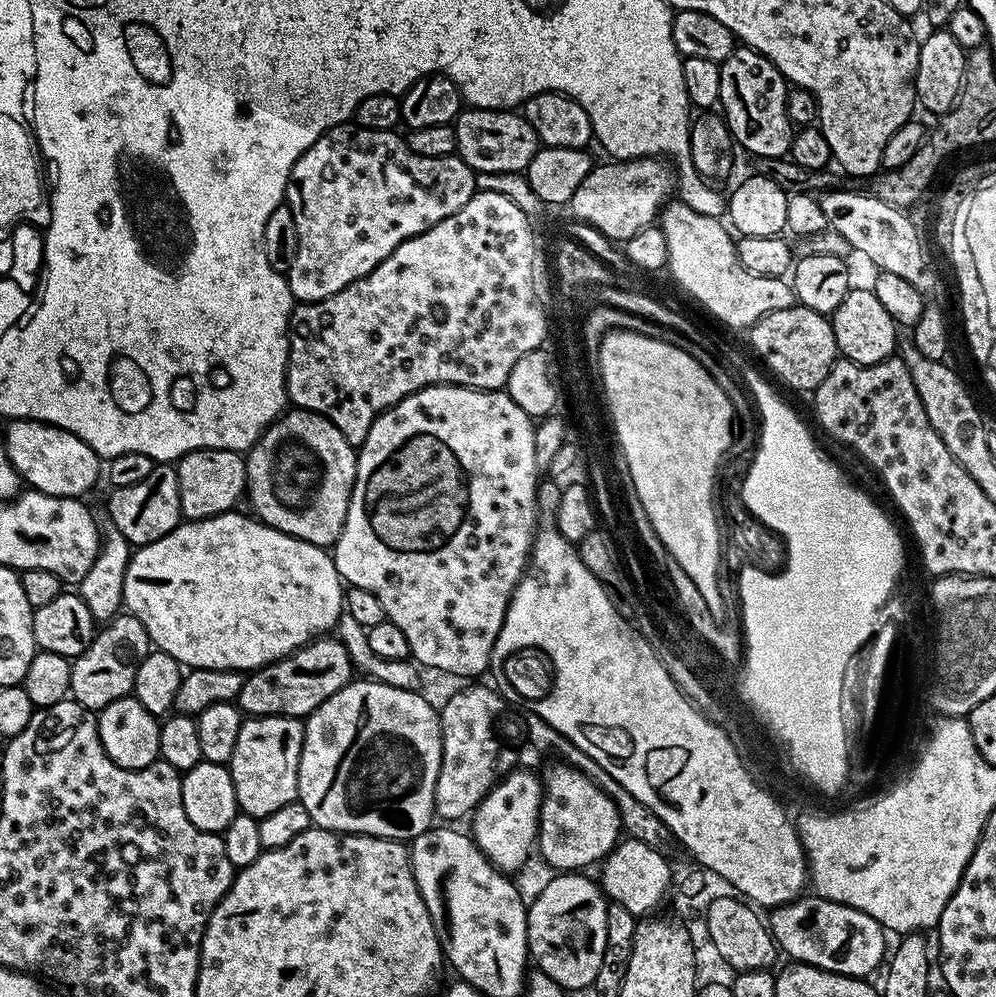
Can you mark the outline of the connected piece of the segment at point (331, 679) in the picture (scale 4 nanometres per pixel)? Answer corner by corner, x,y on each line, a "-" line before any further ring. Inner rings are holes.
317,638
297,652
291,652
272,664
249,671
235,703
245,717
295,716
307,718
326,698
338,694
352,683
354,669
346,646
337,638

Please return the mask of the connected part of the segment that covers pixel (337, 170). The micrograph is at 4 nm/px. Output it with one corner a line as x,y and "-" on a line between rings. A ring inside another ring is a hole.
345,122
323,132
294,162
284,191
298,234
294,262
286,273
293,301
325,300
330,294
338,294
350,282
370,274
399,244
430,230
430,226
438,226
442,218
458,214
478,191
476,173
459,155
426,158
414,154
403,135
396,135
400,134

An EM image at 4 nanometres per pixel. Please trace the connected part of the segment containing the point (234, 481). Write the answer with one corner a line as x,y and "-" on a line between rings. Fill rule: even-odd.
199,448
181,456
175,465
181,517
185,521
205,520
233,511
248,486
244,461
241,453
225,448

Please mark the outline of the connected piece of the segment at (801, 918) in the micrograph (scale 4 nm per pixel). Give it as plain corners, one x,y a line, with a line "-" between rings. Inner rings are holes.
804,894
795,900
791,900
789,904
781,904
779,908
771,909
770,912
770,927
772,929
772,937
776,939
779,951
784,952
788,956
793,956
791,959
793,961
799,962
801,964
813,964
816,968
820,968
824,972
836,972
839,976
854,976
857,978
868,978
871,977
871,972
875,970
876,967
883,965
886,960
886,948
884,952
884,936
886,937
886,930
877,922
874,918
870,918
870,914
866,914
862,910
854,910
850,906
845,904
839,904
838,902
830,902
829,900
824,900
821,896
815,894

